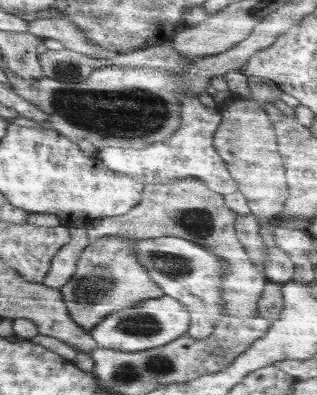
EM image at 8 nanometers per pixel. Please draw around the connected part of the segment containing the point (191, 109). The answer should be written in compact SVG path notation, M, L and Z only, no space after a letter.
M182 95L179 100L180 128L164 139L160 144L150 144L148 150L130 150L130 148L104 148L102 162L112 168L112 172L122 172L128 176L134 176L140 182L146 184L170 184L177 179L202 180L213 192L224 196L236 193L238 184L228 174L227 164L216 153L212 139L220 125L222 116L218 110L210 112L208 108L198 99Z

